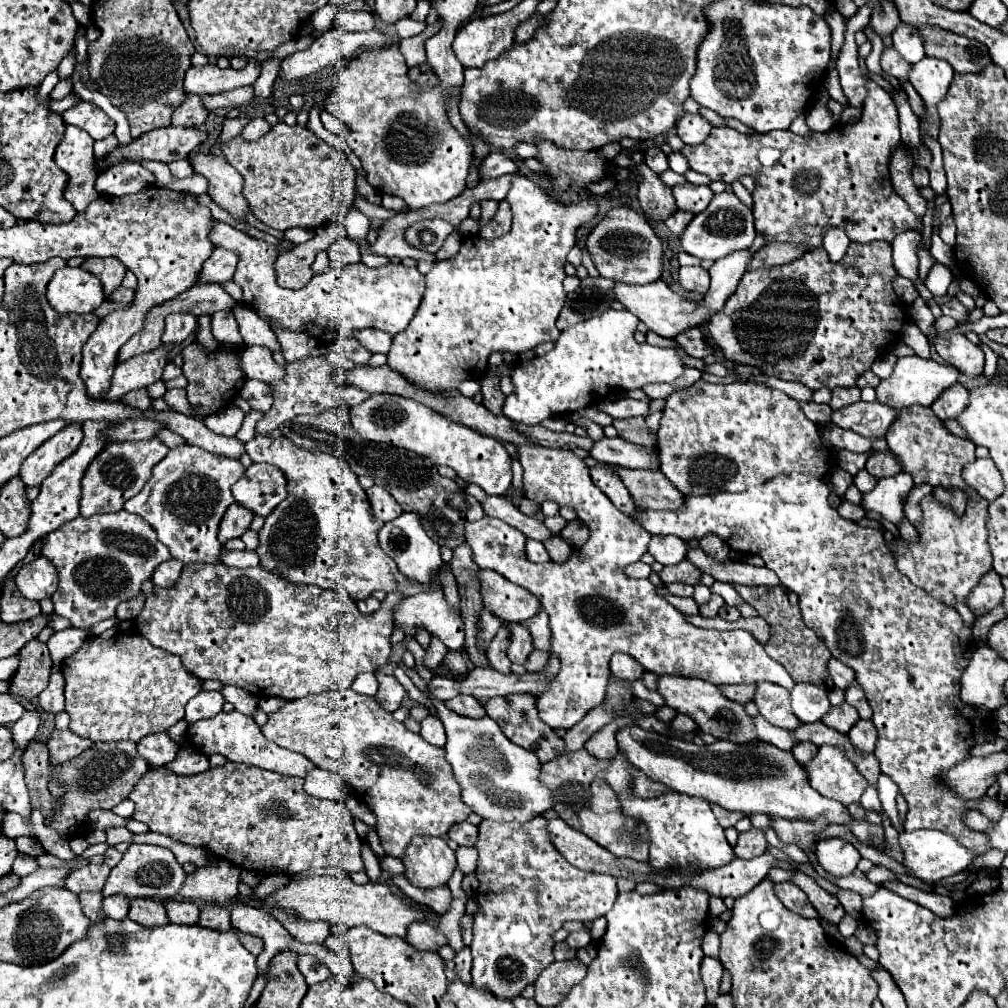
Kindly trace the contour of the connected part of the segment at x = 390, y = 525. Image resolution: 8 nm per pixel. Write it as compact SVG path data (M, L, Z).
M404 512L392 522L386 522L384 528L378 532L378 542L382 550L398 564L398 570L408 578L418 584L430 584L432 574L444 564L440 558L440 546L422 530L418 514Z

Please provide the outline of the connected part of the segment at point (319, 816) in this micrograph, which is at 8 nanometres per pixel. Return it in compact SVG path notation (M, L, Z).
M226 762L220 768L208 768L198 776L178 776L170 770L150 768L148 774L130 792L130 800L136 804L132 818L144 822L152 832L166 834L178 842L190 846L208 848L214 856L232 862L244 870L256 870L270 874L298 874L304 870L340 866L346 872L364 872L362 862L362 840L352 826L352 814L342 802L320 800L308 796L302 790L304 778L284 776L278 772L254 768L248 764Z

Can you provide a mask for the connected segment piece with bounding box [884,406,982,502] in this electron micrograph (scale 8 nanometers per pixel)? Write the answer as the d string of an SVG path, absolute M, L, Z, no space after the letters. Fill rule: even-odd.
M910 406L910 410L900 410L898 414L898 422L894 422L894 426L890 426L890 430L886 432L886 442L892 450L892 454L898 458L898 462L902 464L902 472L912 474L914 484L930 484L930 486L942 486L946 490L962 490L966 492L968 500L978 502L982 500L962 478L962 468L968 462L974 462L974 444L966 438L958 438L954 434L950 434L942 420L936 418L936 414L932 412L932 408L922 408L922 406Z

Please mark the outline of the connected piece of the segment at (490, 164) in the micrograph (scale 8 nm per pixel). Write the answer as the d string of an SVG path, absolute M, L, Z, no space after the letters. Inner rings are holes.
M492 152L484 158L482 168L480 168L480 176L482 180L490 180L490 178L500 178L506 174L516 174L518 166L514 164L512 158L508 158L502 152Z

